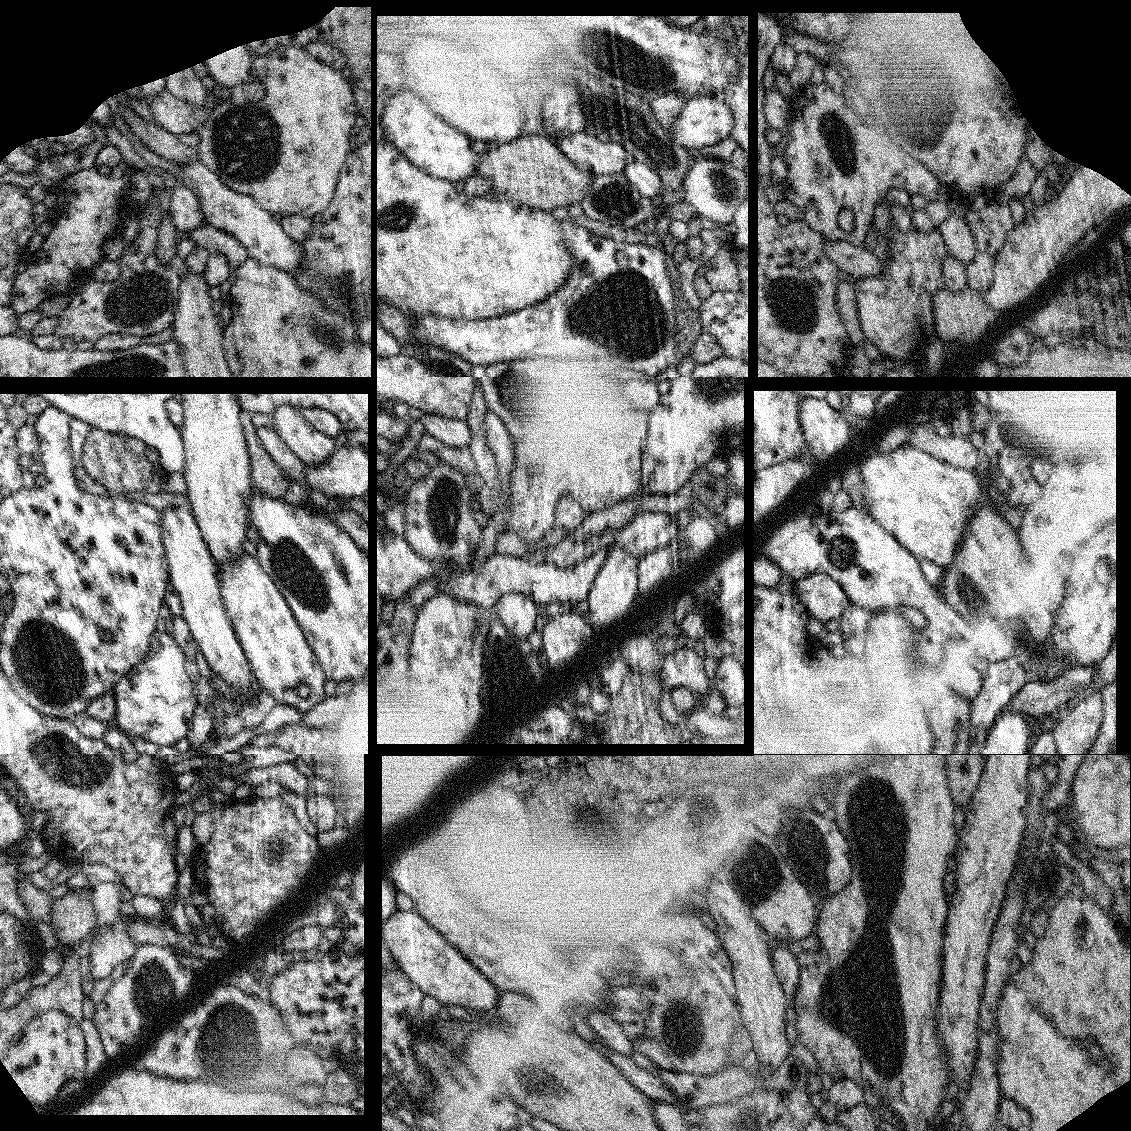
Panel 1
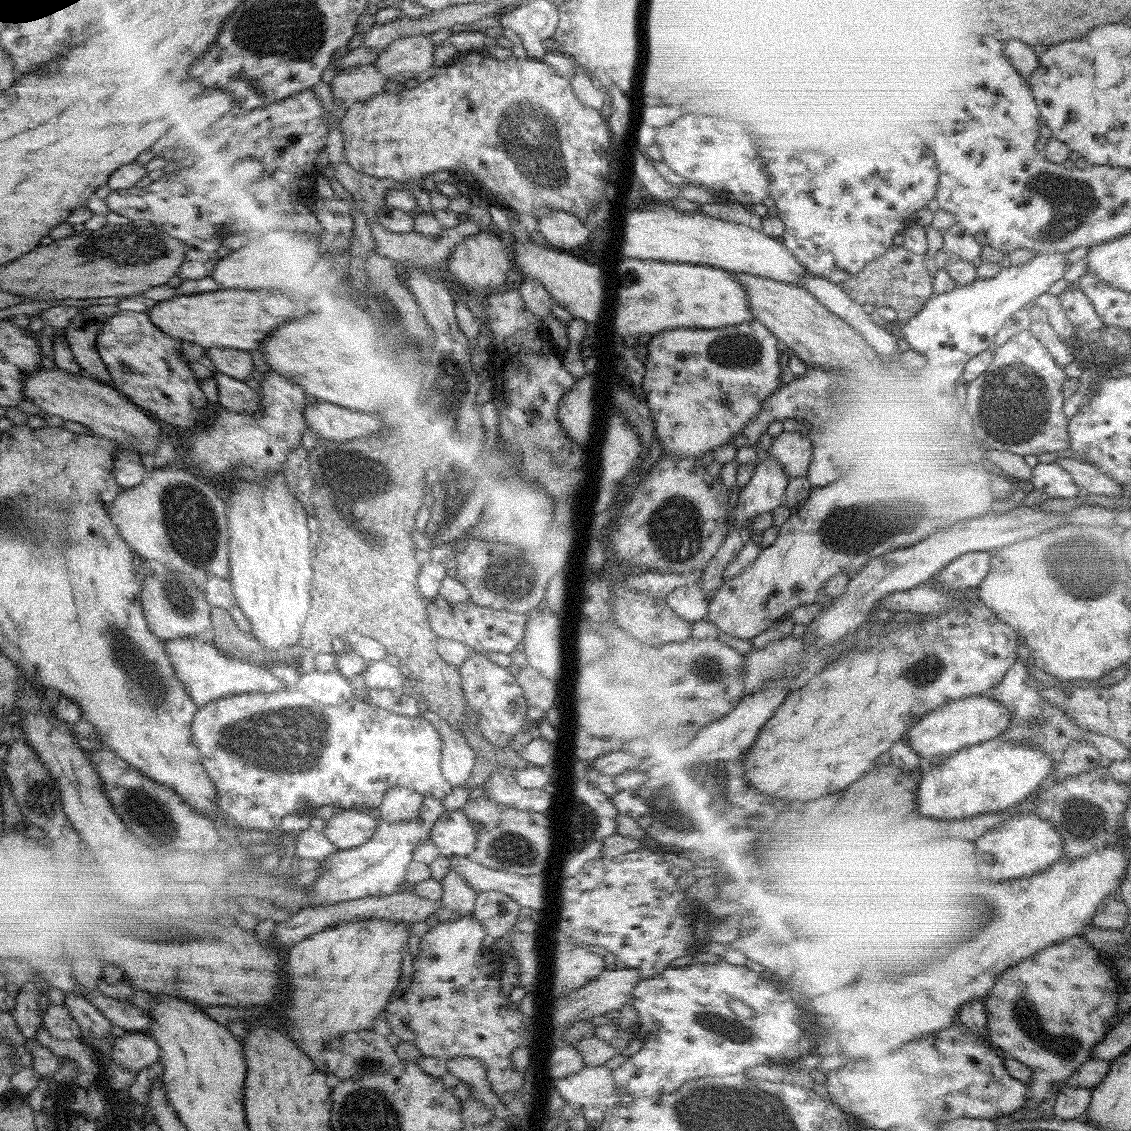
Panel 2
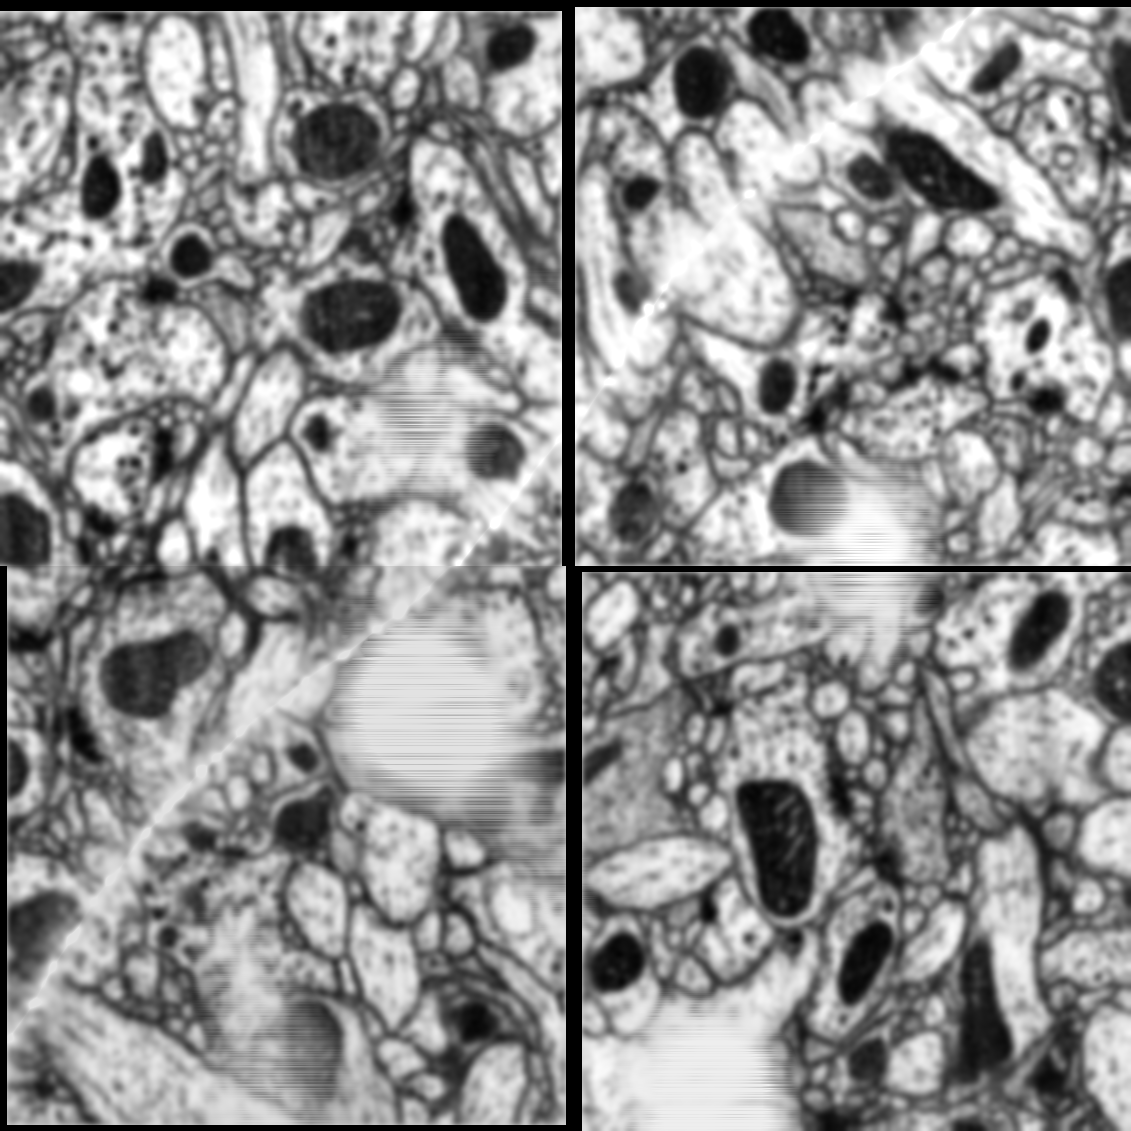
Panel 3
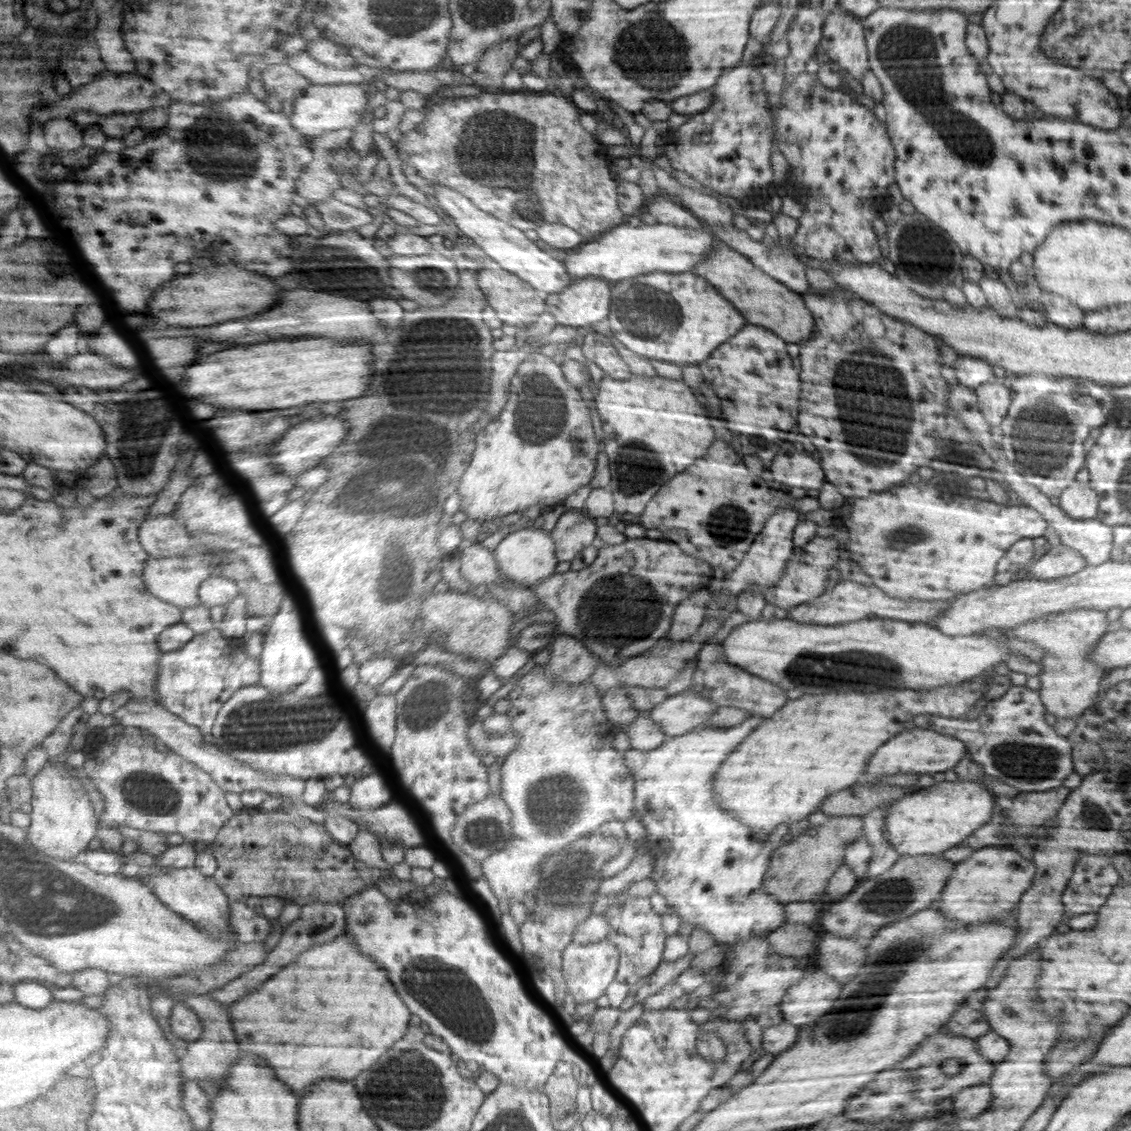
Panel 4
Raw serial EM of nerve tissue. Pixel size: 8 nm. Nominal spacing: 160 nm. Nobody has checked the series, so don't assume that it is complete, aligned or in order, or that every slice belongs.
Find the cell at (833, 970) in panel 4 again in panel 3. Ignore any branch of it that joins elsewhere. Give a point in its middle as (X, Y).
(922, 237)

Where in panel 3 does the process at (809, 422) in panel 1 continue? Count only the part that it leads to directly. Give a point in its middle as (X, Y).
(877, 665)

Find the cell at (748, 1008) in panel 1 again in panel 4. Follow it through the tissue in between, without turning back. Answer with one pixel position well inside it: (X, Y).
(58, 435)

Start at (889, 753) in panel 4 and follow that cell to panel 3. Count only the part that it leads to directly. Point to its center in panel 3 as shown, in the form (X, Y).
(698, 171)

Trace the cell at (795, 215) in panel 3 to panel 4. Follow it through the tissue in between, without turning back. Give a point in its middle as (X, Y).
(800, 869)

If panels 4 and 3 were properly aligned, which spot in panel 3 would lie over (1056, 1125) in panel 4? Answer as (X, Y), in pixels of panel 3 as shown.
(1112, 33)

